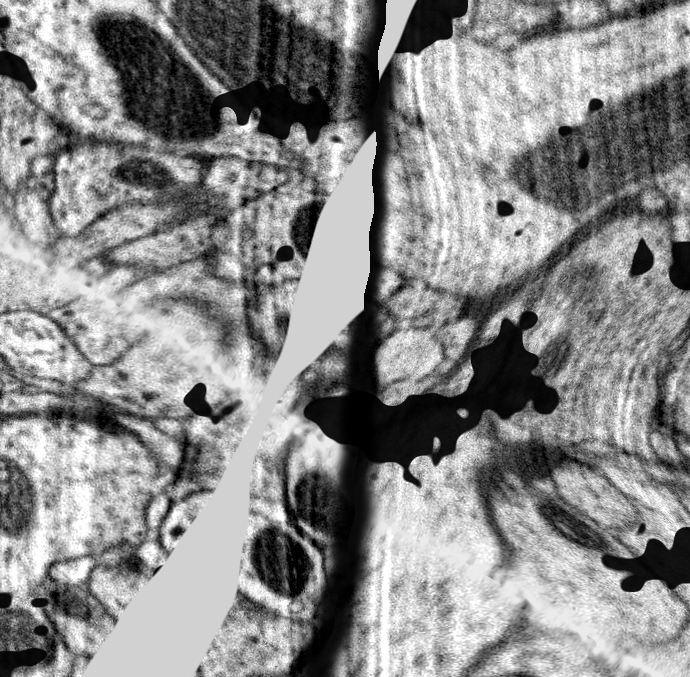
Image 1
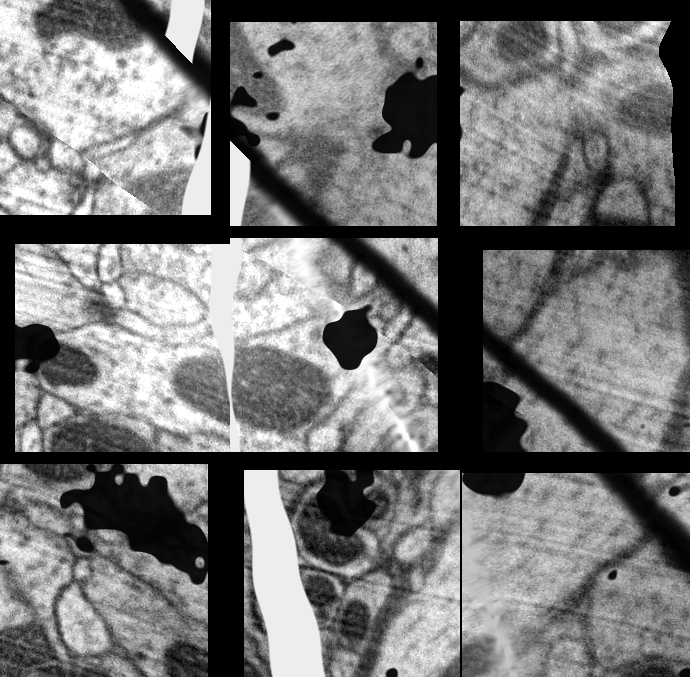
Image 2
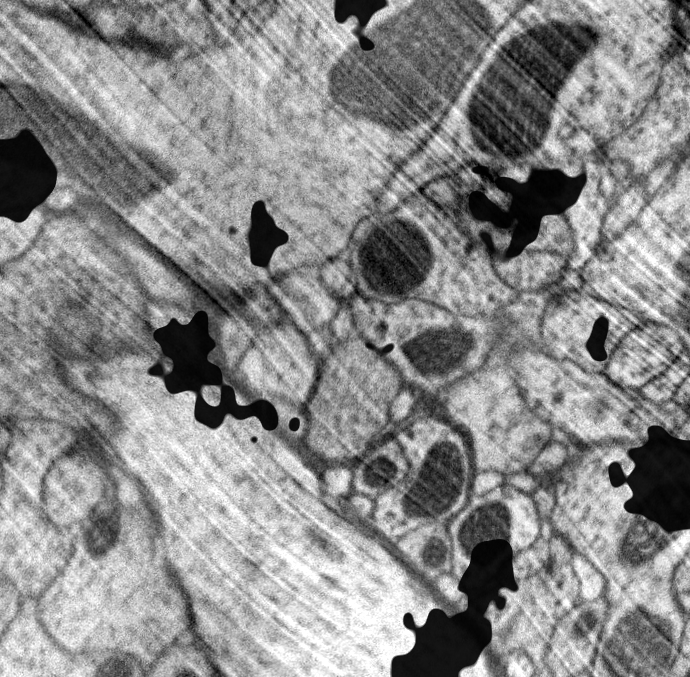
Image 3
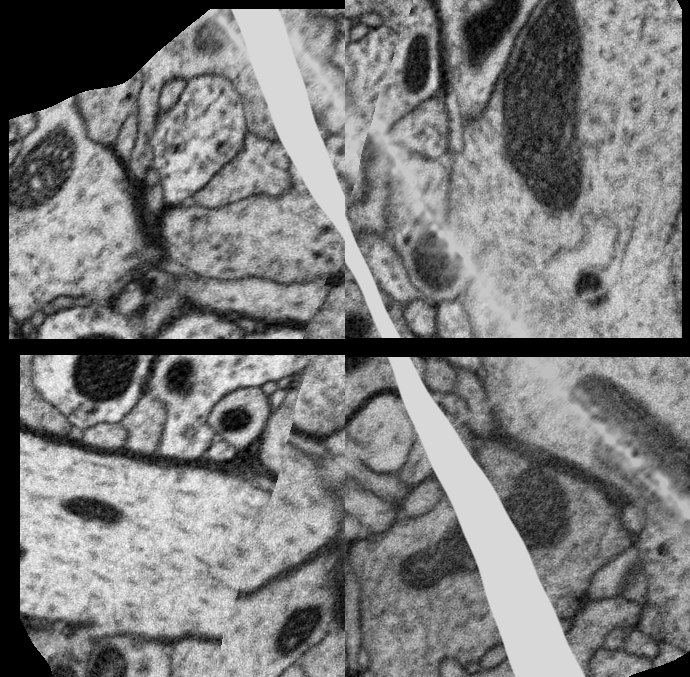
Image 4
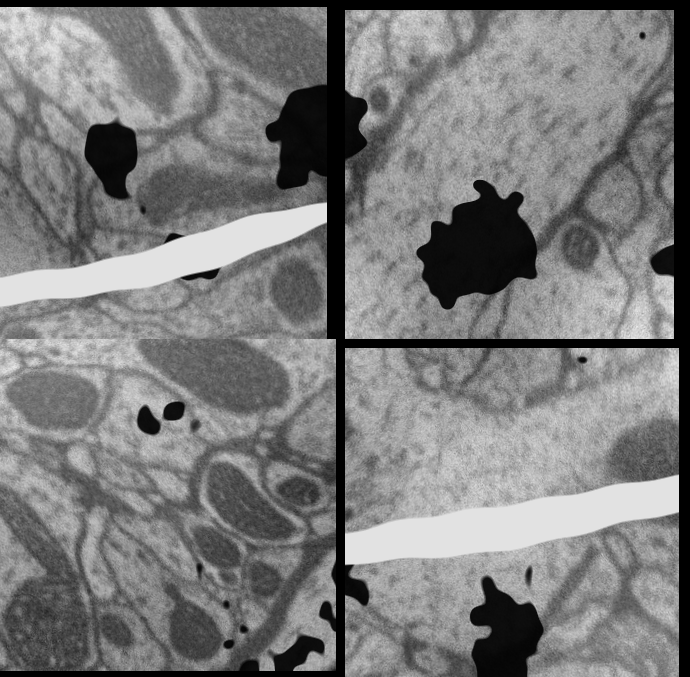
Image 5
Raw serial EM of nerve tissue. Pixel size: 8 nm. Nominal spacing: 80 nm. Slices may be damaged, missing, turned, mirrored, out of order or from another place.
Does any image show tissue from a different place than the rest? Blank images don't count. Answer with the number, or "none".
none

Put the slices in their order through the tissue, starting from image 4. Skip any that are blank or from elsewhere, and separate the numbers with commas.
4, 1, 3, 5, 2

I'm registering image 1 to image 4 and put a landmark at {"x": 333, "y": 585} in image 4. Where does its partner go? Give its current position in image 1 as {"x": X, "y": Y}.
{"x": 502, "y": 462}

